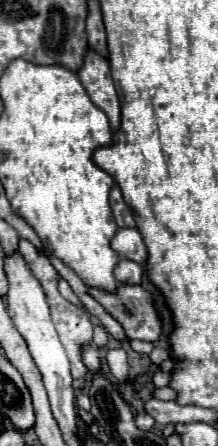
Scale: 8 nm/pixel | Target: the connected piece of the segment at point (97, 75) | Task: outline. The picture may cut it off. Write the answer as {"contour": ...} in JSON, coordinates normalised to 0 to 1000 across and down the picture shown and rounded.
{"contour":[[[408,108],[390,121],[381,148],[353,157],[353,170],[381,184],[427,233],[454,238],[491,256],[509,287],[537,291],[546,269],[555,269],[555,247],[546,247],[546,220],[537,220],[500,161],[509,157],[500,157],[500,139],[482,135],[482,126]]]}

